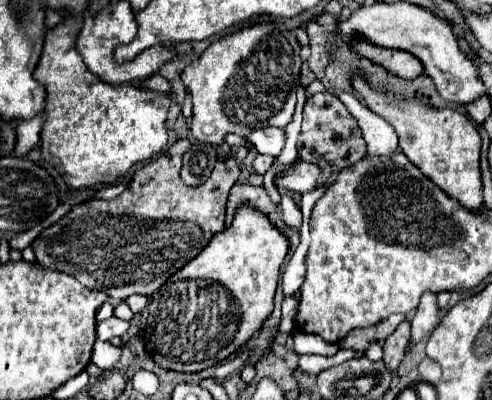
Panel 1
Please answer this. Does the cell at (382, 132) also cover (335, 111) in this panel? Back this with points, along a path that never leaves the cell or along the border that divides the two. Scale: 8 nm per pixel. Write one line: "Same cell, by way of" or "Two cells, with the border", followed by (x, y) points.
Two cells, with the border (336, 94), (345, 104), (352, 118), (356, 119), (356, 124), (359, 124), (360, 132), (362, 132), (363, 139), (367, 144), (366, 156)

